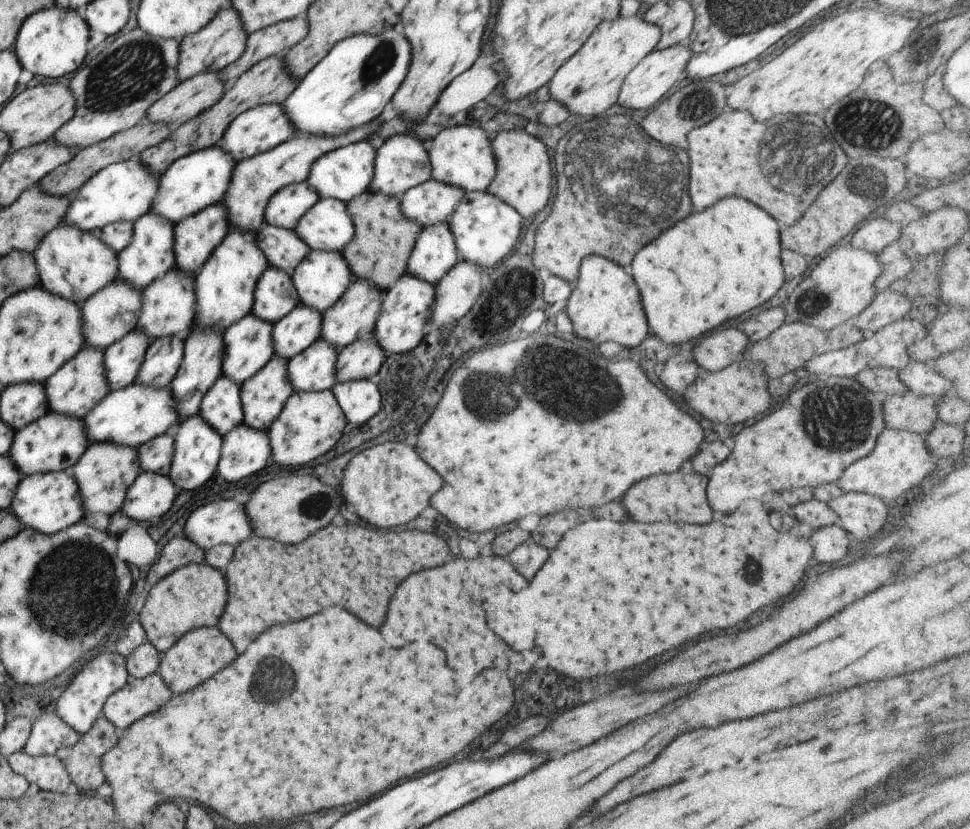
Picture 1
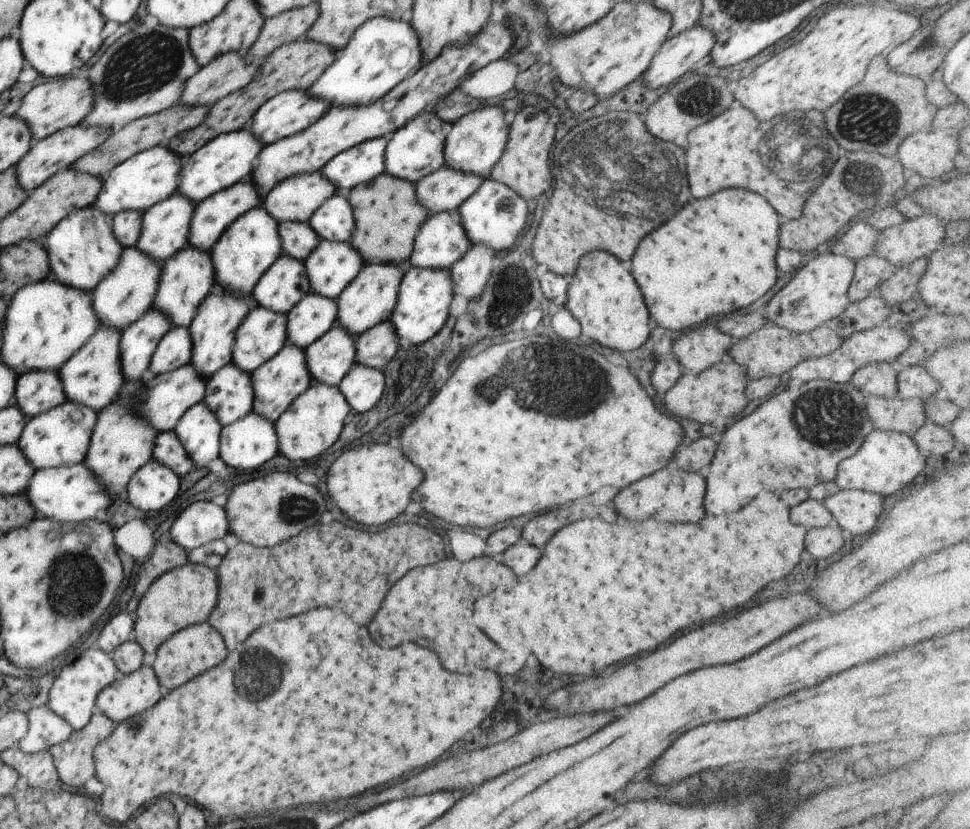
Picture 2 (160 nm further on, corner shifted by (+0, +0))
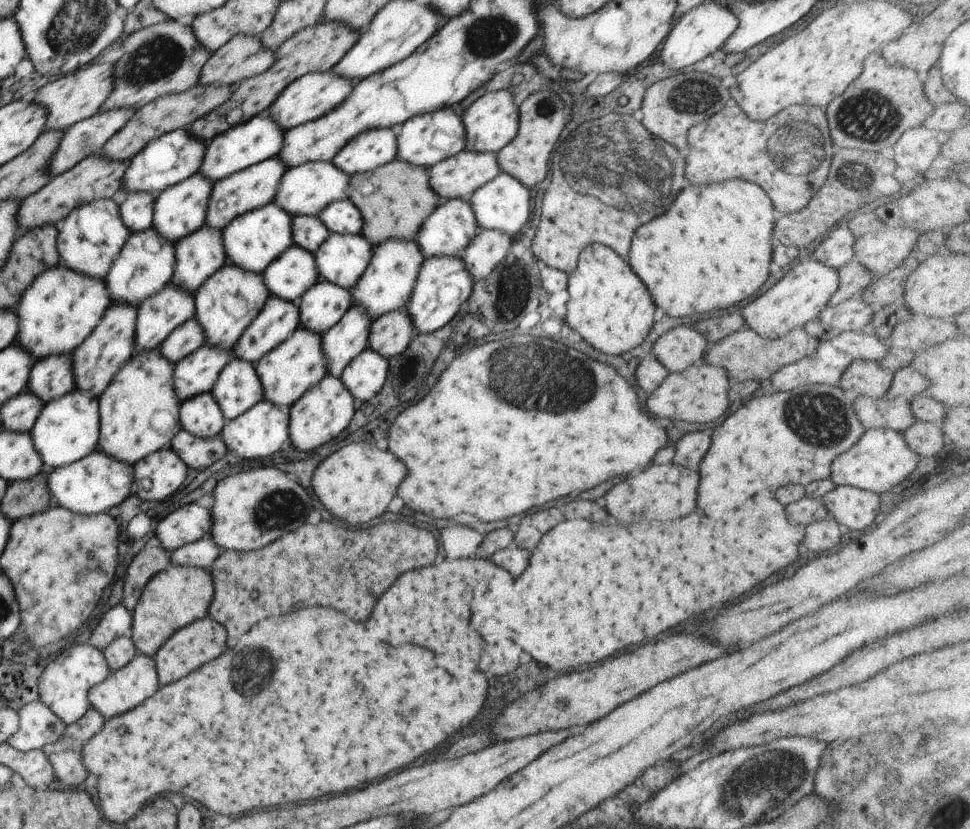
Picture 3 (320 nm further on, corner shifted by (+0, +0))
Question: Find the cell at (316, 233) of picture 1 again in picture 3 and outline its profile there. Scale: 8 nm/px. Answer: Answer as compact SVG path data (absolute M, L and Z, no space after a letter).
M348 197L332 202L320 212L319 218L331 234L350 234L350 236L354 236L361 233L364 225L362 214Z

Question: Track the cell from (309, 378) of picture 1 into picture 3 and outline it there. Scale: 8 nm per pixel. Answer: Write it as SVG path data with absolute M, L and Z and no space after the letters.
M353 304L345 316L322 334L322 354L328 375L341 378L344 368L368 347L372 318Z

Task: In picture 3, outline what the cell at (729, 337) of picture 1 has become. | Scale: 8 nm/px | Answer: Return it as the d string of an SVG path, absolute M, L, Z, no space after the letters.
M676 326L665 332L654 342L652 354L670 373L686 371L700 362L711 344L694 326Z

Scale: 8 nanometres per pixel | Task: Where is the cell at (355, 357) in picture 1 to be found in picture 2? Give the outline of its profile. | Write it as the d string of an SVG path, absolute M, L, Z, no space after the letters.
M387 319L356 338L355 363L382 371L403 345L395 334L391 320Z

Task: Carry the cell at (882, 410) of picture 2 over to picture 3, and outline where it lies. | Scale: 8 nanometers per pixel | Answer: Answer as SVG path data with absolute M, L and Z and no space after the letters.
M854 395L856 418L865 430L891 429L903 434L917 421L910 400L902 397L874 399L865 395Z

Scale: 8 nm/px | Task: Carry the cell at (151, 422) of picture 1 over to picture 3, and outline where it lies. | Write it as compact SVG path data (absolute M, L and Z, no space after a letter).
M205 344L176 363L172 372L172 386L180 404L198 394L211 392L220 370L233 359L233 350Z

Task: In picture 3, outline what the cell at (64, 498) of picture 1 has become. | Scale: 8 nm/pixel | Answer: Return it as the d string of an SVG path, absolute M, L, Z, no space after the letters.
M98 450L73 464L49 470L47 475L46 486L52 503L62 504L62 508L78 514L96 515L118 507L132 494L134 484L133 466L120 460L112 460L112 456L106 456Z

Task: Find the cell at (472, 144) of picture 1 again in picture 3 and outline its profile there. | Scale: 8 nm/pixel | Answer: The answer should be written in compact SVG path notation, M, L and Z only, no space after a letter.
M496 90L478 98L462 111L462 122L466 130L464 152L480 152L480 154L500 152L516 137L519 128L518 110L519 107L514 104L514 96L510 90Z

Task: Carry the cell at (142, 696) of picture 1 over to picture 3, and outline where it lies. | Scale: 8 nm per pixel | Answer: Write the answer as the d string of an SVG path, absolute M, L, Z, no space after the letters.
M137 654L128 666L112 671L104 682L100 682L88 692L89 706L100 712L105 720L114 718L114 716L130 712L138 704L152 698L160 686L155 660L146 655Z

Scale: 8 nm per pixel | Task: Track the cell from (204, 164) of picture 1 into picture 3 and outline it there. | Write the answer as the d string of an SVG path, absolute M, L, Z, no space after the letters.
M266 113L258 115L250 121L240 123L227 132L216 136L206 145L204 160L200 164L198 174L202 174L204 180L210 180L215 185L220 180L236 174L236 172L276 157L282 148L284 132L276 122L272 122L272 118Z

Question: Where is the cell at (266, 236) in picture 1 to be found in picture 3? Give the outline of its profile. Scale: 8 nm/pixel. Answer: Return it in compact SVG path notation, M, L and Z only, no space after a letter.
M297 215L291 223L295 245L315 254L317 249L331 236L331 232L322 224L319 216Z

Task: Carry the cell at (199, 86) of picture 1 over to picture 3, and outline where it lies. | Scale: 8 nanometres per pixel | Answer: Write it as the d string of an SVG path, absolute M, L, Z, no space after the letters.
M234 36L212 54L208 63L200 70L197 84L235 87L242 81L269 70L276 60L274 54L272 50L262 48L259 38Z

